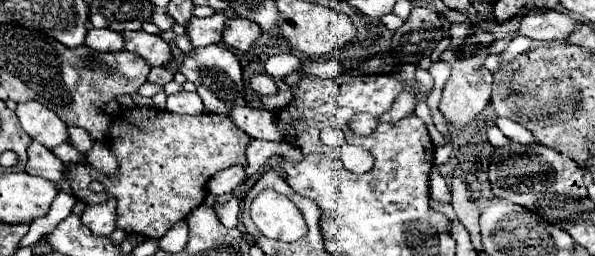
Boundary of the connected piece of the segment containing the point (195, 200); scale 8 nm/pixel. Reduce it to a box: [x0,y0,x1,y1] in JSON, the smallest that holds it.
[66,105,252,239]

